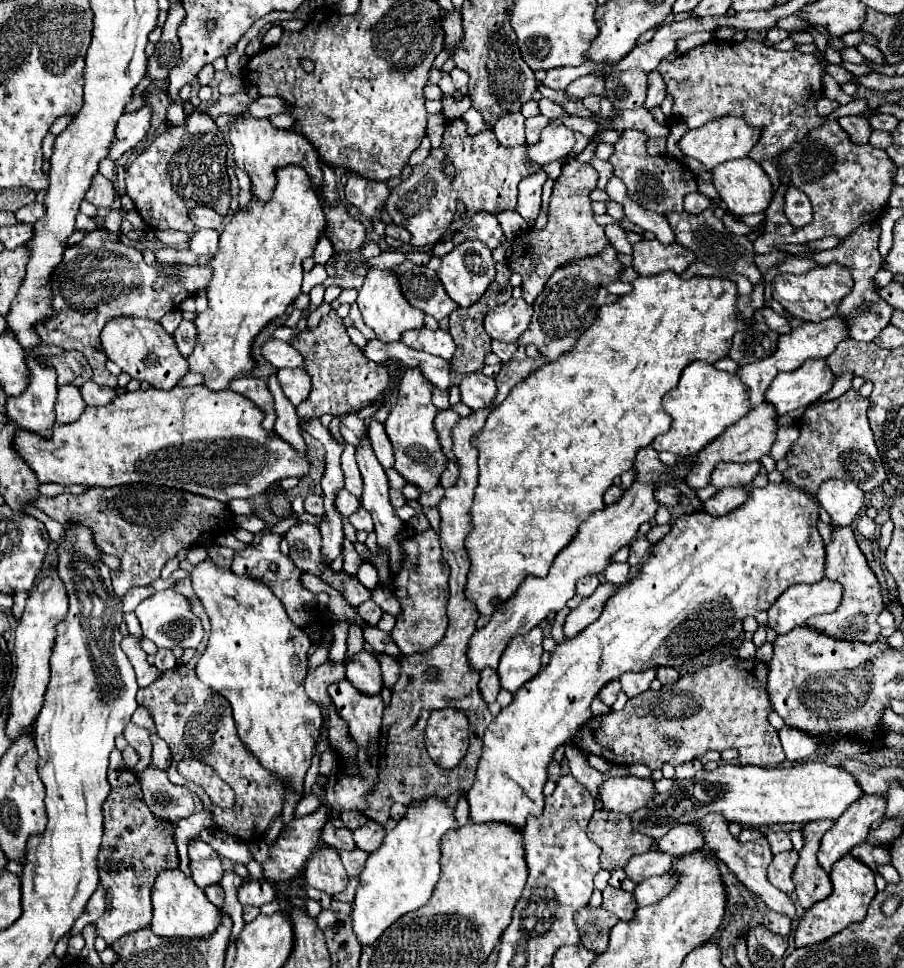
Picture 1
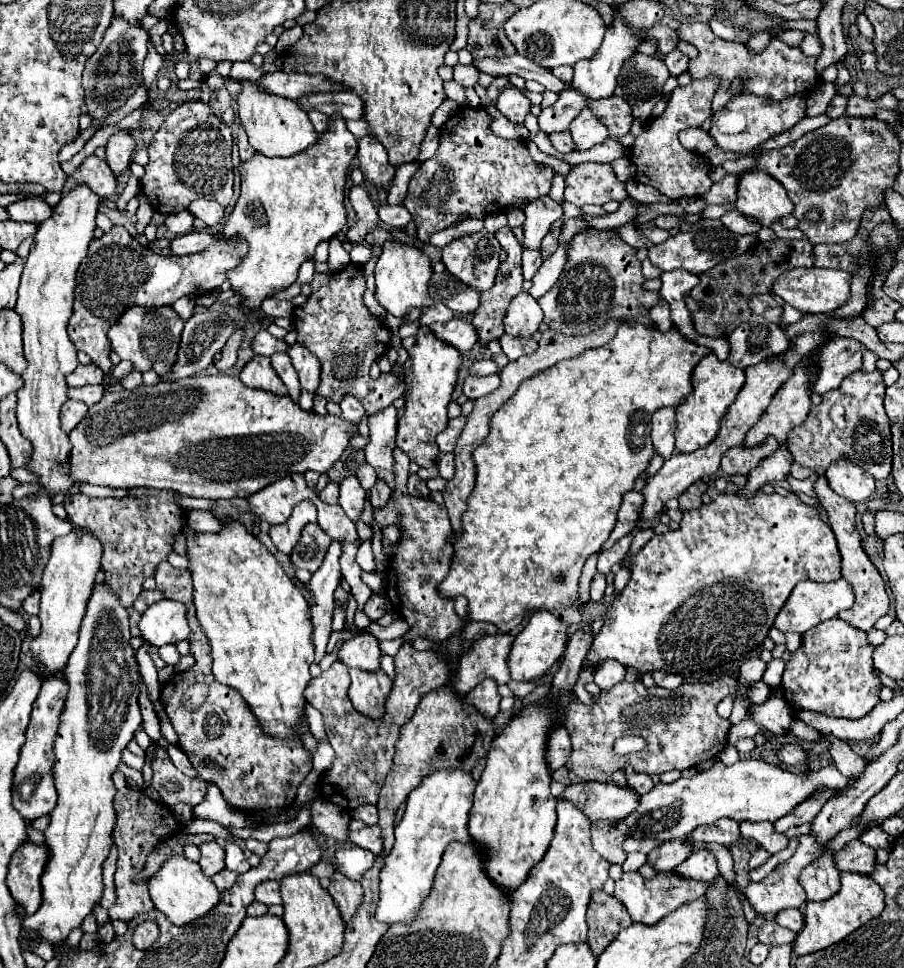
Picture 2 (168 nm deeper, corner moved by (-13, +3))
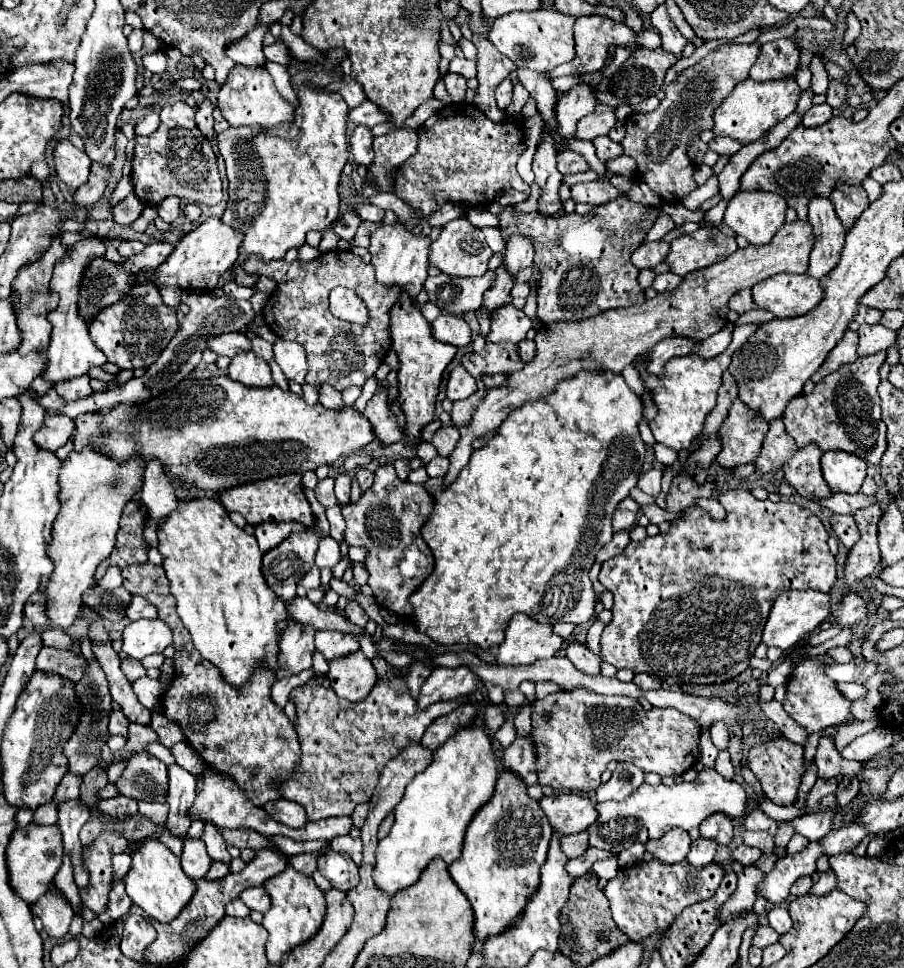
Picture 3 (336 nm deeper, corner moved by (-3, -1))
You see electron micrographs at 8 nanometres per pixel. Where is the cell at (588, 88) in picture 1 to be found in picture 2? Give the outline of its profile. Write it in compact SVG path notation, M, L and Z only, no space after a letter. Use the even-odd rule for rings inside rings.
M565 89L559 93L559 99L555 105L545 107L541 111L539 119L539 129L547 135L551 133L561 133L567 131L571 121L579 115L579 111L585 107L585 97L577 93L575 89Z

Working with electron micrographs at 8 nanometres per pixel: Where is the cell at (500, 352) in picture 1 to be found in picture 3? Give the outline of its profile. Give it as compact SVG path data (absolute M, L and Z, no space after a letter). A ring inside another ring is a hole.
M523 339L519 343L519 357L521 357L521 361L527 363L527 361L533 359L533 355L535 355L535 343L529 341L529 339Z

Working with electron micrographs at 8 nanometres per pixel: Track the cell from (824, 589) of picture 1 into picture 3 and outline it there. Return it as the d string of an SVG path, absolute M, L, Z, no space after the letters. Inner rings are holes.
M793 589L793 591L785 591L783 595L779 595L771 607L769 619L765 623L763 629L763 643L765 645L773 645L779 649L789 649L791 645L795 645L805 633L813 631L819 623L823 623L827 619L831 611L831 595L817 591L817 589Z

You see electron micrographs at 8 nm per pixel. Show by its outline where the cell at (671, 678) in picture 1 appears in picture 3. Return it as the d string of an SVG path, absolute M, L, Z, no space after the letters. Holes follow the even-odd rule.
M637 673L635 679L633 679L633 683L635 683L641 691L651 691L651 689L659 689L659 687L661 687L661 681L655 679L655 677L651 677L651 675L647 675L647 673Z

